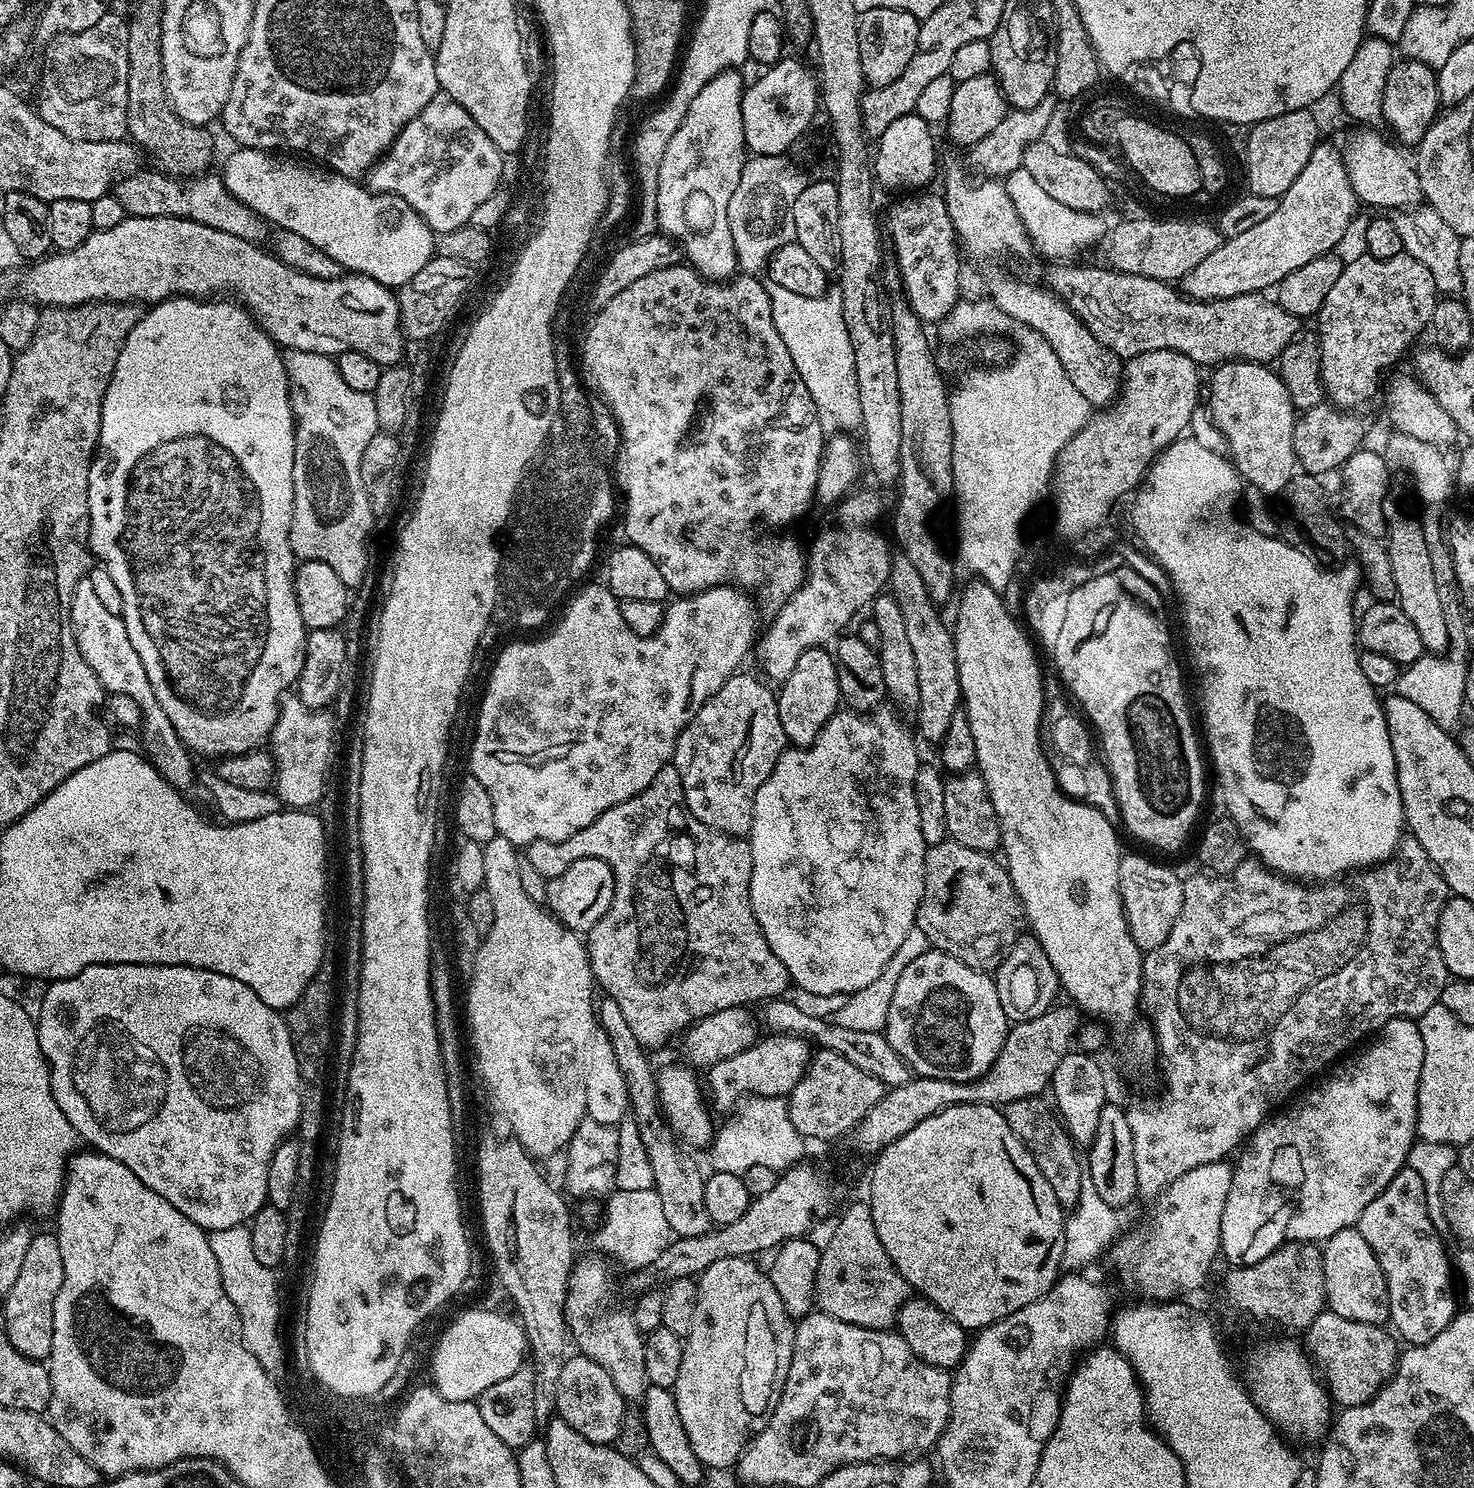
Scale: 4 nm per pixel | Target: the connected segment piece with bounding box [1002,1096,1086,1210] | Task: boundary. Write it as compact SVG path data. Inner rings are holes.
M1040 1096L1018 1098L1018 1102L1003 1105L1002 1111L1010 1130L1014 1130L1014 1134L1024 1143L1026 1150L1030 1150L1030 1158L1038 1162L1038 1170L1042 1170L1042 1178L1050 1182L1050 1190L1054 1190L1061 1208L1071 1210L1076 1207L1080 1197L1086 1168L1082 1163L1081 1153L1080 1156L1076 1153L1078 1145L1064 1128L1053 1105L1045 1100Z

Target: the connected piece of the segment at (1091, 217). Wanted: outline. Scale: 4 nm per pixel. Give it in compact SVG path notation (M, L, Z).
M1021 166L1010 173L1006 177L1006 183L1014 208L1018 210L1024 223L1024 229L1027 230L1033 245L1037 249L1041 248L1046 255L1056 256L1052 258L1072 258L1075 257L1072 256L1075 252L1105 239L1106 224L1104 228L1097 213L1072 210L1070 206L1064 206L1057 199L1050 198L1050 194L1046 194L1046 190L1042 190L1042 186L1034 182L1034 178L1024 167Z

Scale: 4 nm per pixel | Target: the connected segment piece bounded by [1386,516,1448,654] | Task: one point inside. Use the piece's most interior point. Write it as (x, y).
(1417, 593)

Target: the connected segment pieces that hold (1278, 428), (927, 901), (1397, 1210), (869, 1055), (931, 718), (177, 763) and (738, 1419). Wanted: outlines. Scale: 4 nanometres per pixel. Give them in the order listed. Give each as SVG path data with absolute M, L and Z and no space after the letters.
M1227 360L1213 371L1216 373L1212 376L1212 389L1206 392L1206 404L1224 435L1237 472L1249 485L1272 498L1298 470L1294 454L1298 409L1290 402L1290 394L1279 375L1268 368L1271 367L1267 363L1255 360Z
M951 838L941 844L931 845L924 853L924 897L918 906L916 927L926 934L929 945L937 952L958 958L966 966L977 968L979 972L991 973L997 969L1009 948L1021 935L1025 923L1024 905L1008 877L1008 869L995 855L970 850Z
M1407 1166L1401 1168L1390 1186L1386 1186L1386 1190L1362 1210L1358 1227L1362 1238L1370 1242L1374 1258L1378 1258L1382 1266L1390 1302L1388 1318L1395 1335L1408 1346L1438 1338L1438 1334L1442 1334L1456 1317L1458 1292L1455 1287L1452 1289L1454 1268L1450 1254L1448 1258L1440 1241L1441 1233L1437 1232L1427 1213L1423 1182L1418 1174Z
M788 998L769 1000L763 1005L763 1008L763 1023L767 1027L769 1024L772 1027L769 1029L773 1033L802 1036L809 1042L815 1042L820 1048L834 1050L838 1054L842 1054L842 1058L854 1062L854 1066L858 1066L858 1070L866 1070L866 1074L878 1078L878 1082L882 1082L885 1089L897 1088L914 1078L912 1067L900 1057L898 1050L894 1050L894 1046L890 1046L888 1037L883 1032L874 1030L863 1032L863 1030L850 1030L846 1026L838 1026L831 1019L823 1020L820 1016L811 1016L810 1013L803 1012L798 1005L791 1004Z
M893 555L887 587L902 606L910 647L914 649L914 662L918 666L918 706L914 710L914 728L923 743L925 740L928 744L940 746L962 702L955 637L949 625L947 628L944 624L943 618L940 617L941 609L930 598L930 590L926 590L917 567L914 562L910 562L908 555Z
M87 579L79 580L72 595L72 605L70 606L70 618L72 619L72 629L74 638L78 642L78 650L82 650L82 658L90 670L98 678L98 682L104 687L108 694L126 694L138 702L140 711L140 726L138 735L144 743L142 747L143 755L158 770L158 774L166 782L170 782L172 788L188 790L188 787L196 780L196 772L192 769L193 753L189 752L186 745L178 738L174 726L170 726L170 717L166 715L166 710L162 710L162 705L158 703L158 697L154 695L154 686L150 686L150 678L146 678L146 666L142 666L142 658L138 658L138 650L134 650L134 645L130 643L130 634L126 634L126 626L120 616L110 614L106 610L105 604L96 597L94 585Z
M746 1256L722 1258L718 1262L714 1262L714 1266L706 1266L706 1270L700 1273L696 1280L694 1322L690 1322L688 1335L683 1337L682 1366L678 1369L678 1382L674 1382L671 1390L674 1402L678 1406L678 1415L682 1417L682 1427L686 1430L686 1438L690 1440L690 1447L694 1450L694 1454L698 1454L700 1463L708 1470L712 1470L712 1468L731 1469L749 1443L750 1434L761 1432L768 1425L768 1420L776 1408L777 1395L786 1382L786 1374L790 1366L796 1324L793 1317L789 1316L786 1308L782 1306L782 1300L778 1298L778 1290L774 1290L774 1282L768 1277L767 1271L763 1267L760 1269L755 1264L756 1262L755 1259Z

